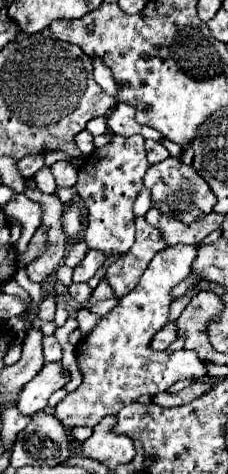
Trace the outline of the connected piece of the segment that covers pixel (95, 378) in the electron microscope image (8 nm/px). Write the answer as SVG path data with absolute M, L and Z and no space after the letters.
M172 245L166 247L166 251L160 251L148 265L148 269L142 273L136 289L132 289L128 295L124 295L118 305L106 313L100 323L76 345L76 361L78 369L82 373L82 383L76 391L68 393L54 409L56 417L64 425L64 429L74 429L74 427L94 427L100 423L102 417L106 415L118 415L118 411L134 401L138 401L140 395L156 395L160 391L168 391L176 381L186 379L186 377L204 377L206 367L198 359L194 351L152 351L150 341L154 333L166 325L168 321L168 307L172 303L172 289L190 275L192 271L192 261L196 259L196 245Z

